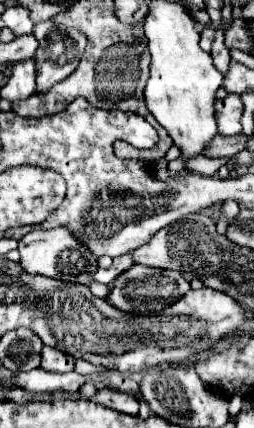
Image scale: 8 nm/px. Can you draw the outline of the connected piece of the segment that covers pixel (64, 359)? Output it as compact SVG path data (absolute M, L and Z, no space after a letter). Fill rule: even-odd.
M43 346L41 368L49 372L69 372L75 368L75 358L67 356L65 352L55 352L55 348Z

